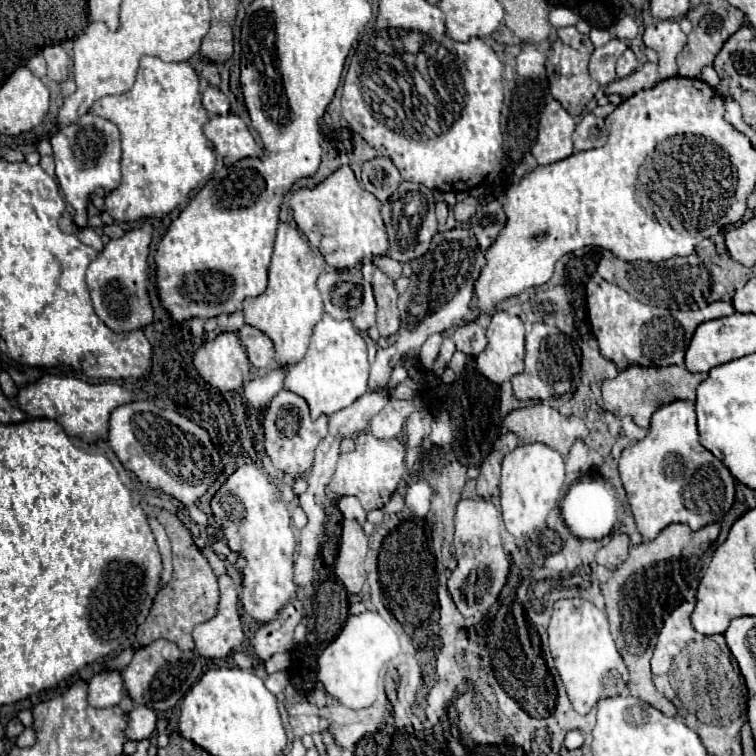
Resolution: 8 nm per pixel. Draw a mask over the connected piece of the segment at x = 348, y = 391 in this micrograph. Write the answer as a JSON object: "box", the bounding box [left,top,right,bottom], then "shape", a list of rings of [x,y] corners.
{"box":[284,313,370,419],"shape":[[[324,313],[322,321],[314,329],[306,355],[302,361],[290,367],[284,389],[304,397],[310,405],[312,419],[318,419],[318,415],[332,415],[362,397],[368,391],[368,371],[370,363],[366,355],[366,341],[362,339],[360,331],[352,325],[352,321],[336,321]]]}

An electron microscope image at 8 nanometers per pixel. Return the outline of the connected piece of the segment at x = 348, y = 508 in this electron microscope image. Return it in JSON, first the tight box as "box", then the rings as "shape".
{"box":[342,495,366,523],"shape":[[[352,495],[342,497],[342,511],[346,511],[346,517],[350,517],[350,519],[356,519],[360,523],[366,521],[366,511],[362,509],[360,501],[356,497],[352,497]]]}

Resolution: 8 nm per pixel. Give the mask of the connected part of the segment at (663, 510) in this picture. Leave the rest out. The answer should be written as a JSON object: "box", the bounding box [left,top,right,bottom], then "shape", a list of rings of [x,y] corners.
{"box":[618,401,736,539],"shape":[[[690,401],[662,405],[652,415],[648,435],[622,451],[618,471],[636,527],[644,539],[654,539],[672,523],[684,523],[692,531],[720,523],[734,501],[736,481],[724,463],[700,445],[696,411]]]}

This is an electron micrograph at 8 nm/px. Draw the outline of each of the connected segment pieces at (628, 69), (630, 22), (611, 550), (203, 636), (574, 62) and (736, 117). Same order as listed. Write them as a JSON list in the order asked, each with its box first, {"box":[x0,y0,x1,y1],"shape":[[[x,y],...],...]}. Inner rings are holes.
[{"box":[616,49,638,77],"shape":[[[626,49],[626,51],[618,57],[618,63],[616,63],[616,73],[618,73],[618,77],[626,77],[626,75],[630,75],[636,67],[638,67],[636,55],[632,53],[632,49]]]},{"box":[615,15,638,41],"shape":[[[630,15],[623,16],[615,25],[616,37],[622,39],[622,41],[630,41],[630,39],[634,39],[638,35],[638,25]]]},{"box":[596,533,630,571],"shape":[[[616,533],[608,545],[604,545],[602,549],[596,551],[596,563],[614,571],[628,557],[628,545],[630,545],[628,535]]]},{"box":[192,575,244,659],"shape":[[[230,575],[218,577],[220,585],[220,609],[218,615],[206,623],[196,625],[192,637],[196,643],[196,651],[204,659],[226,657],[234,649],[238,649],[244,641],[242,621],[238,613],[238,591]]]},{"box":[546,39,600,117],"shape":[[[560,39],[552,47],[546,63],[550,91],[570,115],[580,117],[600,85],[588,75],[588,55],[566,47]]]},{"box":[726,99,744,133],"shape":[[[726,99],[726,119],[740,131],[744,133],[744,119],[742,119],[741,108],[738,103],[732,103],[732,99]]]}]

